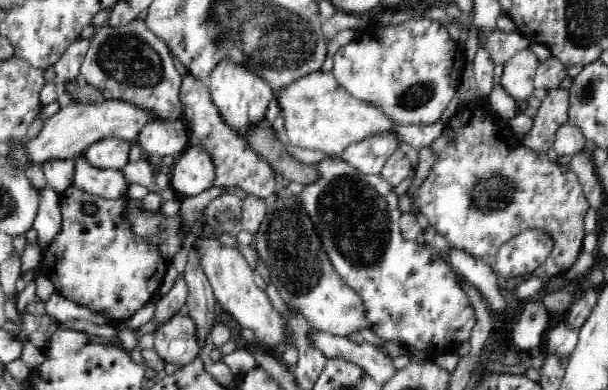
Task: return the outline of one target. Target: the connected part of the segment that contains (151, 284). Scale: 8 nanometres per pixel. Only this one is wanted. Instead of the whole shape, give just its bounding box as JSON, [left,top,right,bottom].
[39,185,170,322]

